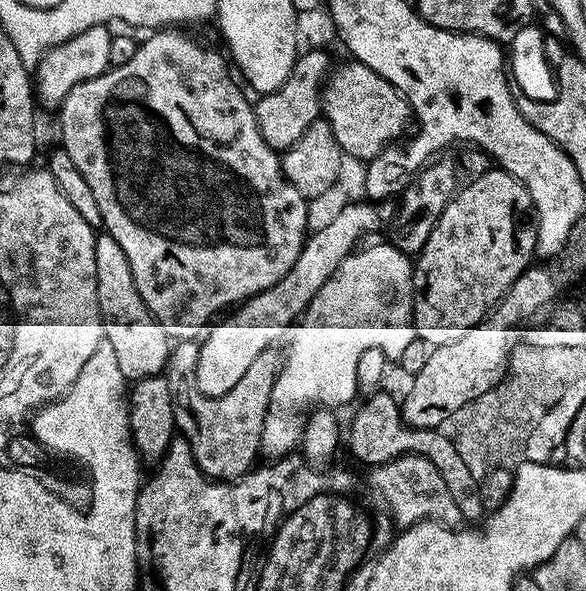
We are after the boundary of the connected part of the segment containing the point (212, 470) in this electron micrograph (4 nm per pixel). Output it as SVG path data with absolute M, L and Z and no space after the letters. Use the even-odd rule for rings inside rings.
M177 340L171 345L168 354L168 367L166 375L170 382L170 398L174 406L174 422L177 433L188 443L194 454L194 462L201 468L210 480L233 481L251 472L260 456L260 439L262 438L262 426L266 418L266 410L270 402L272 387L276 381L276 375L280 372L281 357L275 356L275 351L264 352L242 374L238 386L221 396L207 396L198 390L196 385L196 367L198 366L198 354L200 346L196 340Z

